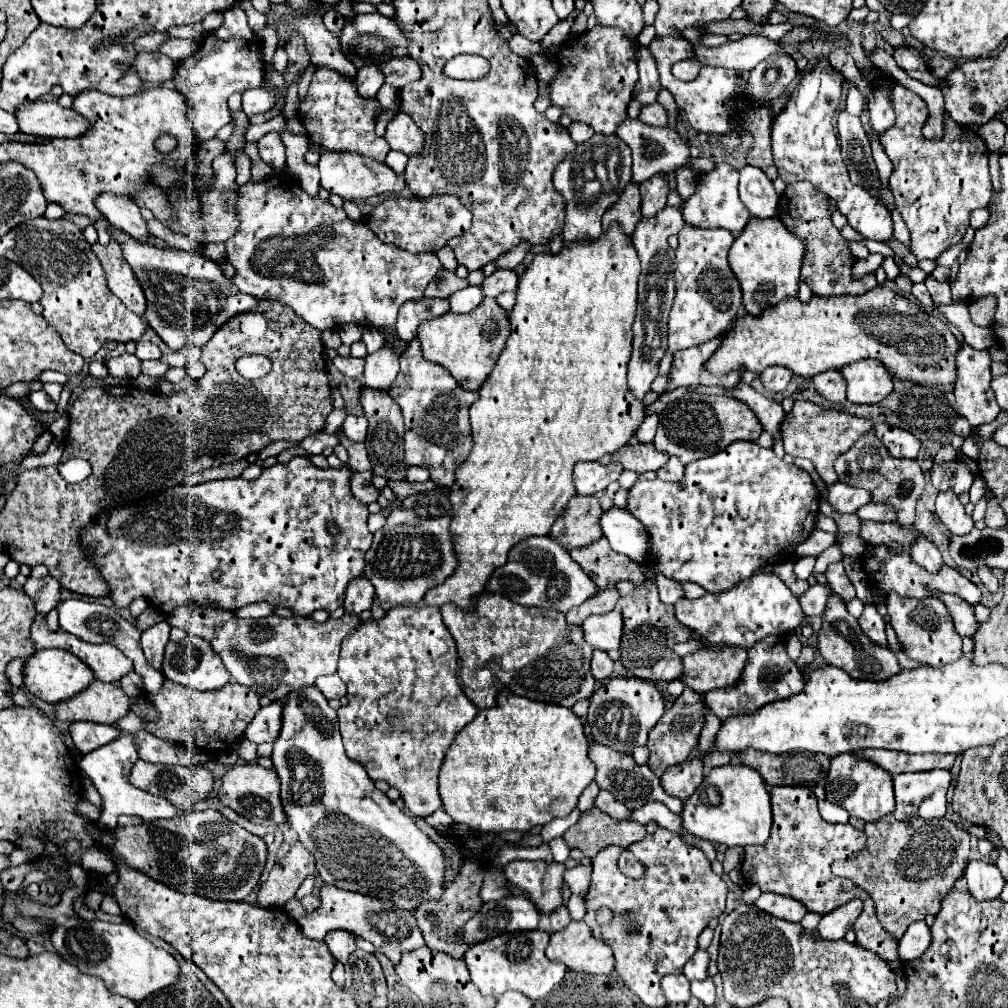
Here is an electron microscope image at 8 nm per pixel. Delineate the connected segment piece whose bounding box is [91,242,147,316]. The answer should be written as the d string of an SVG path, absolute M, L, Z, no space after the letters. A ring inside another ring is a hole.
M111 242L109 246L101 246L101 244L93 244L91 250L95 252L95 256L99 258L103 270L105 270L105 280L109 290L135 314L143 316L147 302L143 296L143 290L139 288L139 282L135 280L131 268L127 268L127 262L123 260L119 246L115 242Z

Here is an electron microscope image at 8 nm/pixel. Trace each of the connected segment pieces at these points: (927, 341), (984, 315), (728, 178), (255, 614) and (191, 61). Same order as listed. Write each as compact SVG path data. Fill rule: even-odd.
M877 286L863 296L813 296L809 304L803 304L799 298L783 300L763 320L739 316L727 340L723 340L723 348L711 356L707 370L763 372L769 366L785 366L793 374L815 376L871 358L887 366L891 376L899 380L951 392L957 380L955 356L959 348L961 344L943 320L923 312L919 304L897 296L893 290Z
M993 296L981 298L981 300L977 300L977 302L973 302L969 306L971 320L977 326L991 326L993 324L993 316L995 316L995 308L997 308L997 300Z
M725 162L715 164L711 172L701 174L697 178L695 194L683 204L683 218L687 220L687 224L695 228L723 228L729 230L733 236L739 236L751 216L747 216L747 210L739 200L737 184L739 184L739 172Z
M255 602L255 604L247 604L235 610L237 618L263 618L271 614L271 606L263 604L263 602Z
M234 5L223 15L222 26L207 33L201 50L191 54L185 62L175 64L173 82L189 104L189 118L197 130L197 138L201 142L213 138L221 126L231 122L227 98L235 92L241 94L249 88L263 86L263 78L265 78L258 40L248 25L245 12L238 5Z

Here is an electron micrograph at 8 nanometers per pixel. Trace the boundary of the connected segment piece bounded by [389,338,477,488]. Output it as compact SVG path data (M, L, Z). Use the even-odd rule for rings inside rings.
M411 340L401 356L401 370L391 384L389 396L399 404L405 418L405 462L423 466L431 474L431 482L439 488L449 488L455 482L455 468L463 462L473 446L469 408L477 400L477 392L459 388L455 378L439 364L429 364L421 356L419 340Z

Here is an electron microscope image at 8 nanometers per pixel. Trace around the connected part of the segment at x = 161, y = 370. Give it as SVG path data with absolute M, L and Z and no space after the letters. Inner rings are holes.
M147 360L147 362L141 362L141 372L151 376L151 378L159 378L163 376L165 372L169 370L167 364L163 364L161 360Z

